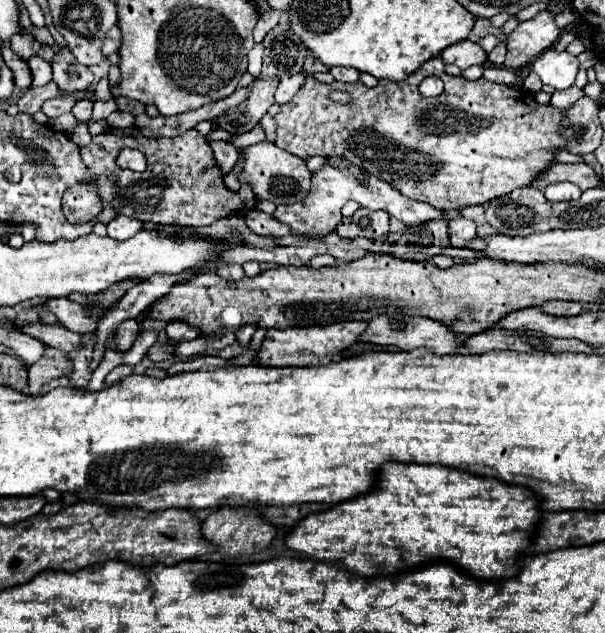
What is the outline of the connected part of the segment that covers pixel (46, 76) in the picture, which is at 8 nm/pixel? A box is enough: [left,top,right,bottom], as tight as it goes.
[28,56,52,88]

